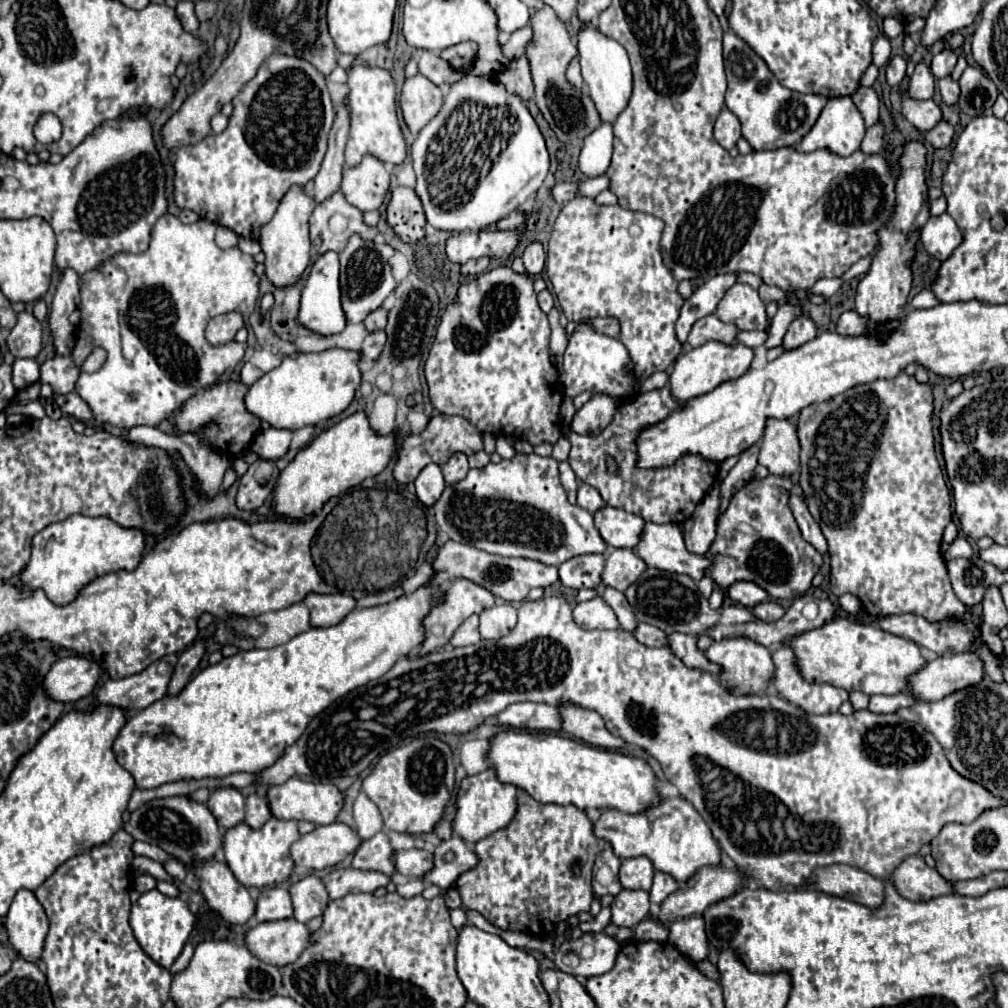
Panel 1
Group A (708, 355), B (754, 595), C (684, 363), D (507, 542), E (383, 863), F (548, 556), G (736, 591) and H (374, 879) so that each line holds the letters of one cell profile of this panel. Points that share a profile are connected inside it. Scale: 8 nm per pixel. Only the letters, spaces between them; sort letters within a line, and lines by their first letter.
A C
B G
D F
E
H

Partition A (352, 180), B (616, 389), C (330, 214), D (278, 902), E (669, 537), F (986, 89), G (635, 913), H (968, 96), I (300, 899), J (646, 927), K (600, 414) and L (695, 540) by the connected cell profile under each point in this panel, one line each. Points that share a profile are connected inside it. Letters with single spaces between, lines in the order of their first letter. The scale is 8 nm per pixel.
A
B
C
D
E
F H
G
I
J
K
L

